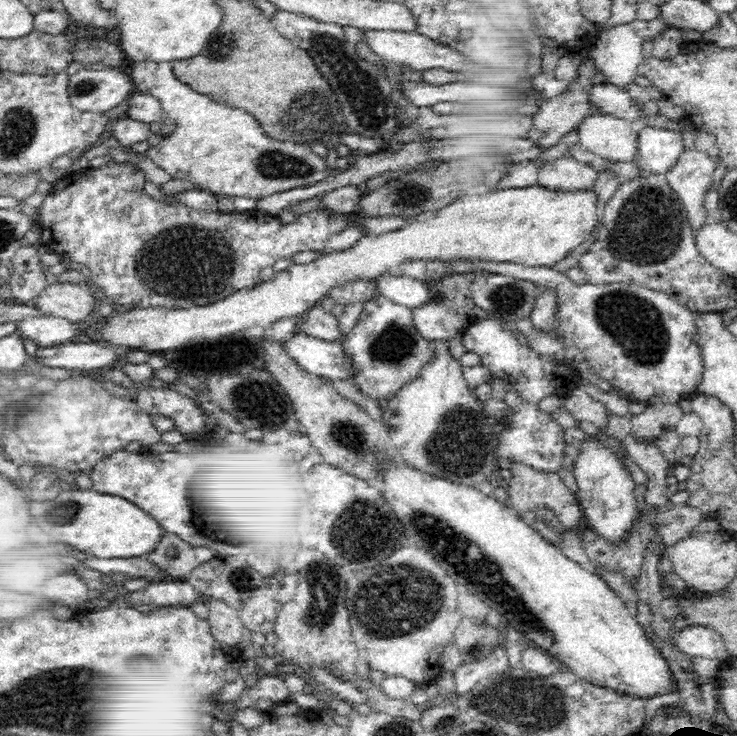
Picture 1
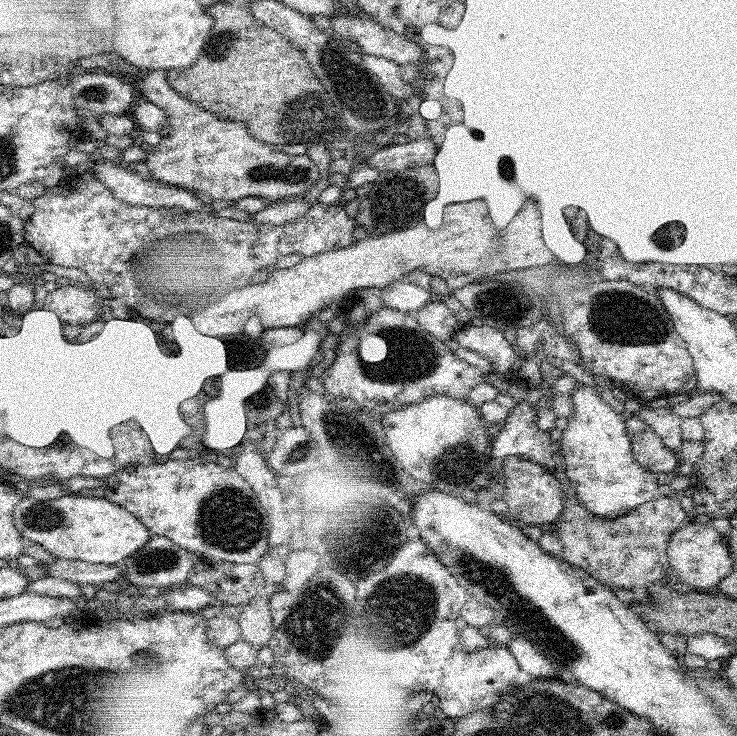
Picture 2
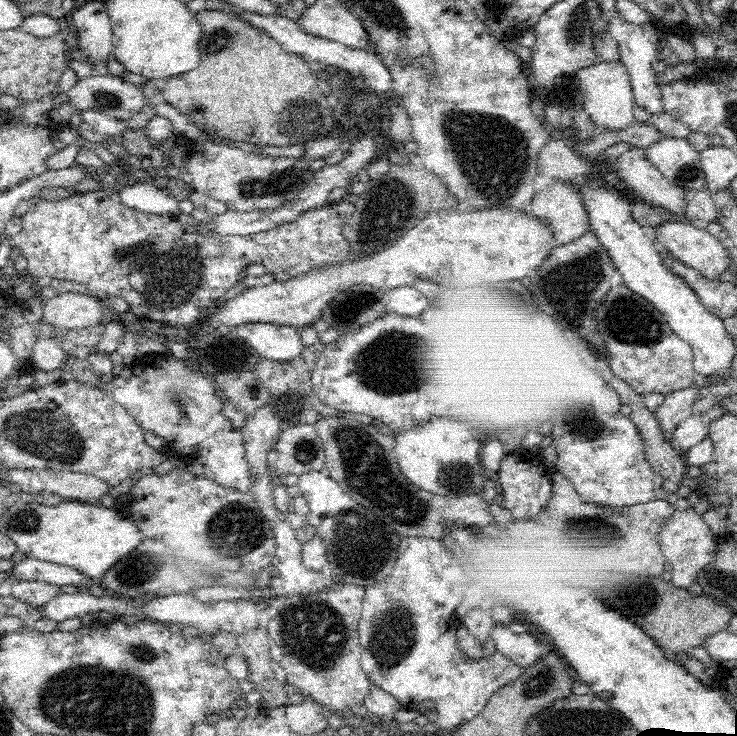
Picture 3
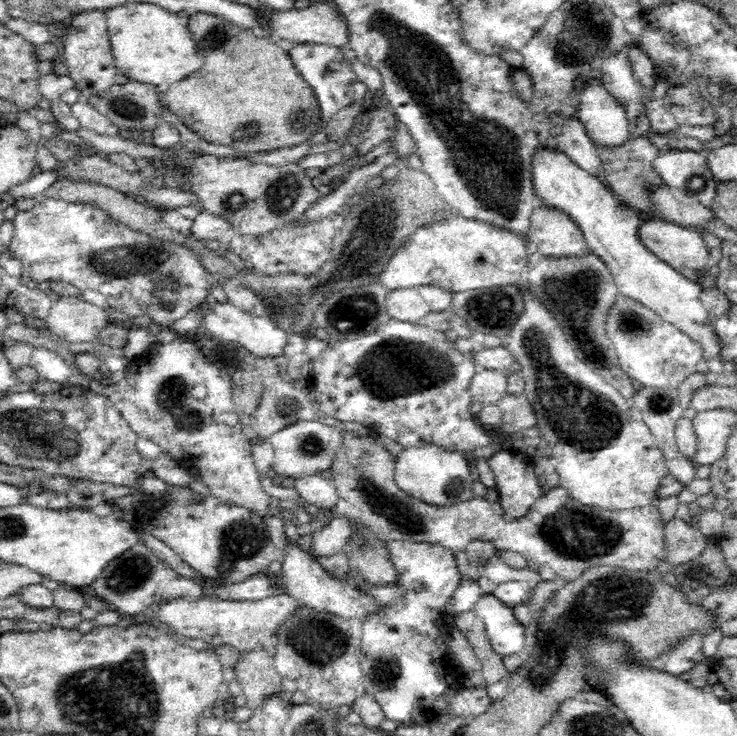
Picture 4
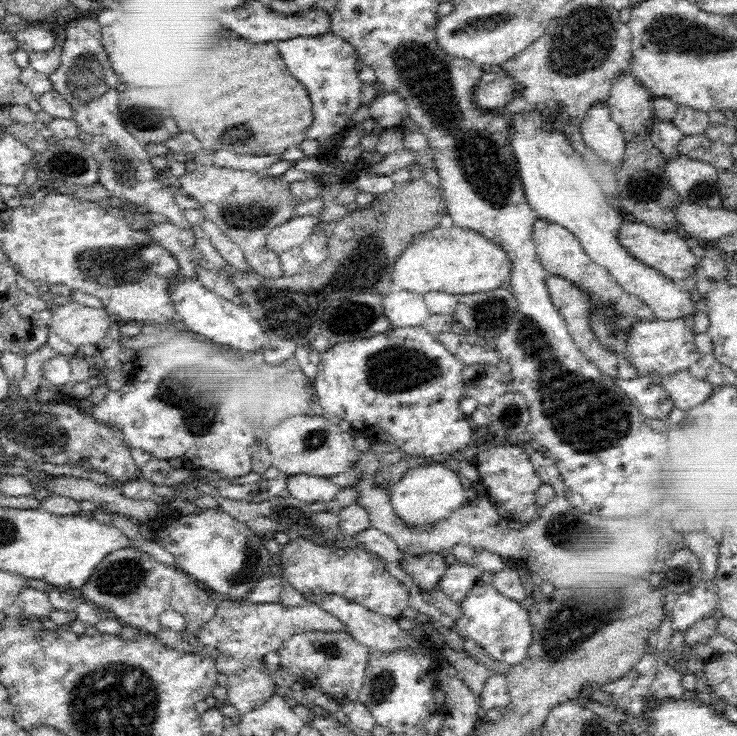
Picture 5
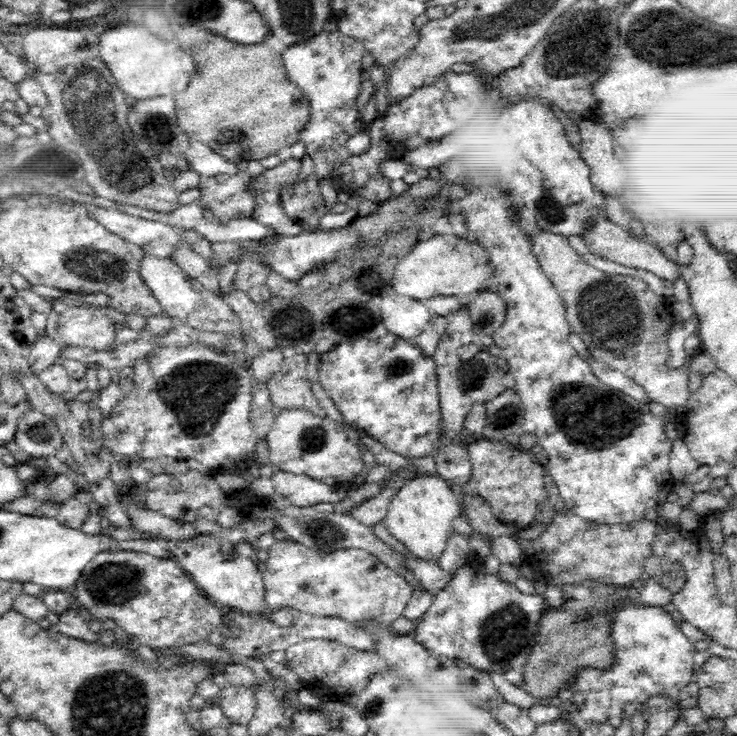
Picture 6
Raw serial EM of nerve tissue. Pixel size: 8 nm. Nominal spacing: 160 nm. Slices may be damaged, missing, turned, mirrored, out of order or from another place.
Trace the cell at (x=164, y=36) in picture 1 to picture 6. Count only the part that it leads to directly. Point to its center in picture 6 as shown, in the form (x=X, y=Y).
(x=144, y=67)

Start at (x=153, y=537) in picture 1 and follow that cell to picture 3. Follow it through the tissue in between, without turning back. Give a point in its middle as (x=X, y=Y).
(x=93, y=538)

